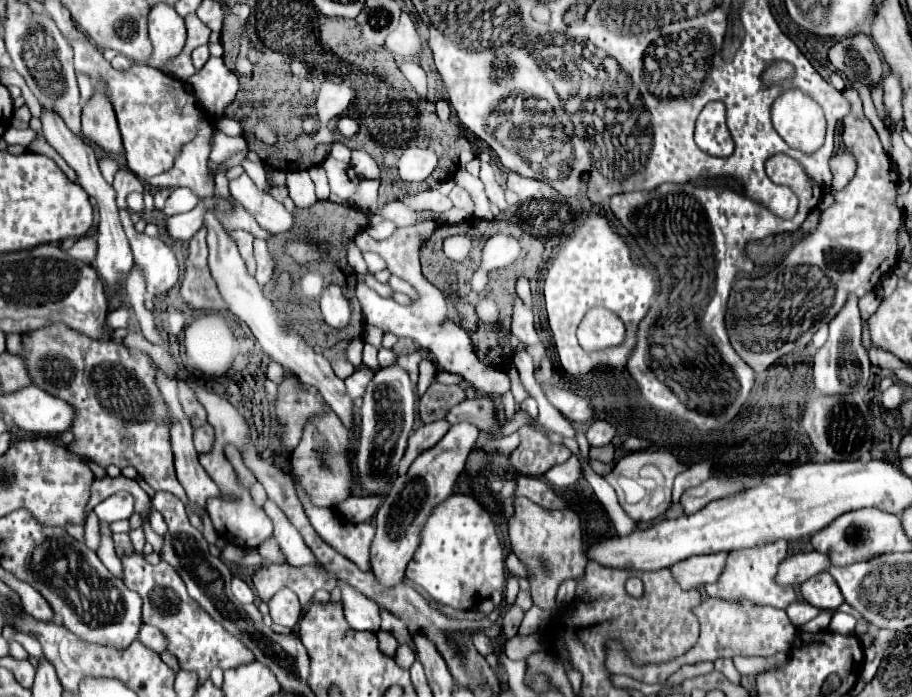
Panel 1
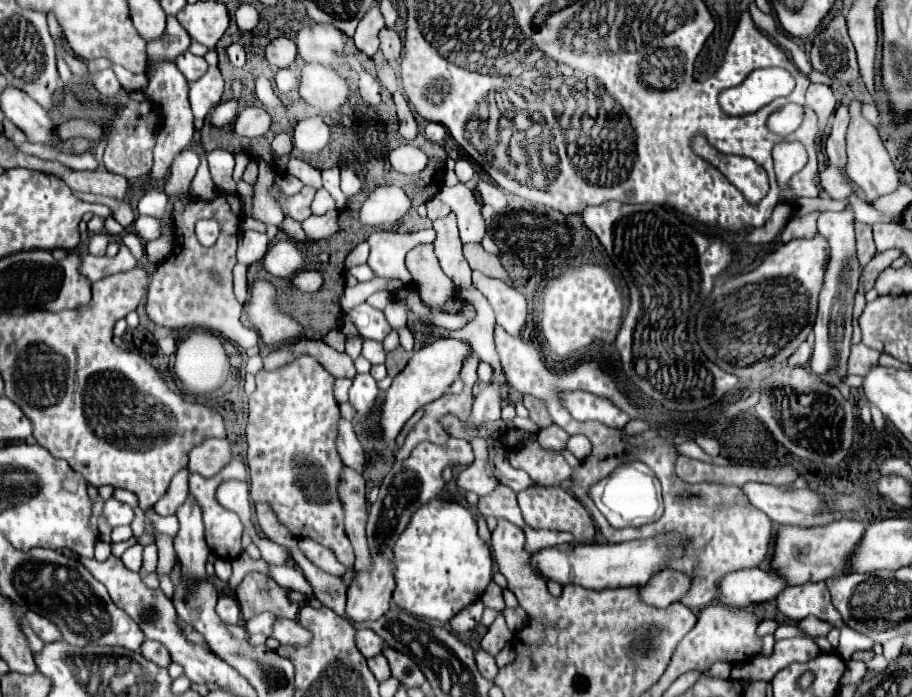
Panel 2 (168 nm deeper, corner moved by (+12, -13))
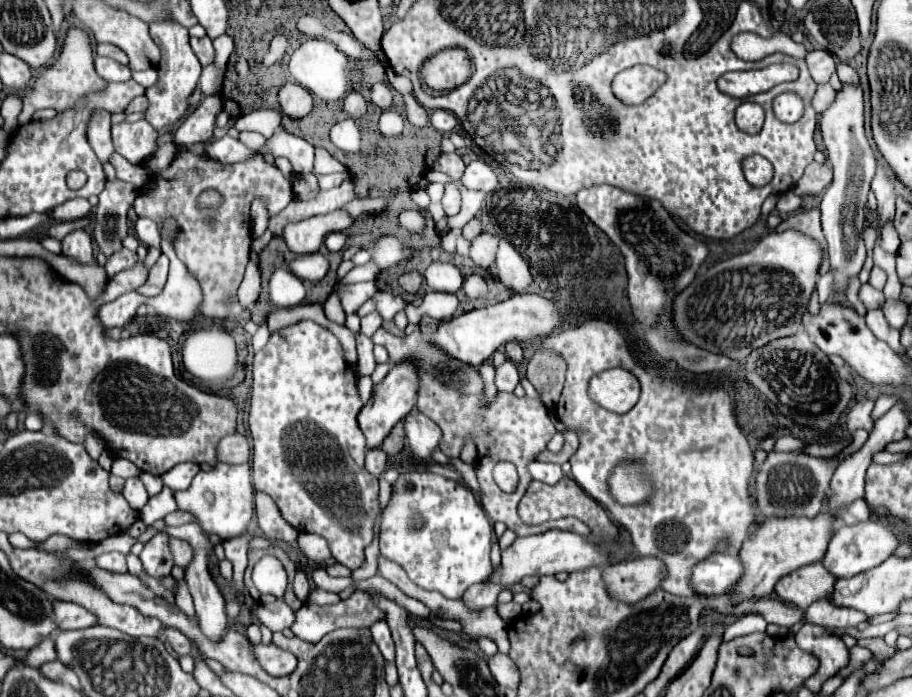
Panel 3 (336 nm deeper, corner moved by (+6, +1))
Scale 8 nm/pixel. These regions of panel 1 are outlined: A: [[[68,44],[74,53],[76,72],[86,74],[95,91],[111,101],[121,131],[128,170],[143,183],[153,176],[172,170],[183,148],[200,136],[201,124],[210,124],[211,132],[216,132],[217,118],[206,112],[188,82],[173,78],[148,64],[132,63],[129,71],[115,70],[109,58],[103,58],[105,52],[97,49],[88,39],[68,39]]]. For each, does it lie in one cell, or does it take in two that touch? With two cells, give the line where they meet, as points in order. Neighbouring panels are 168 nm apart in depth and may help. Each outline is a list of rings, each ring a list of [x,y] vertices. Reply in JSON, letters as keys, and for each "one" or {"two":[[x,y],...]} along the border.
{"A":"one"}

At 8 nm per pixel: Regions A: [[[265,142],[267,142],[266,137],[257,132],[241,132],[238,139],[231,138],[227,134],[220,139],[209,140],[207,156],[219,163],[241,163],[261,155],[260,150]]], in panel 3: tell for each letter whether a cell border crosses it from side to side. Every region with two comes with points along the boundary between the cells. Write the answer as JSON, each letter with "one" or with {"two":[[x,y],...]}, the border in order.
{"A":{"two":[[237,139],[250,148],[259,150]]}}

